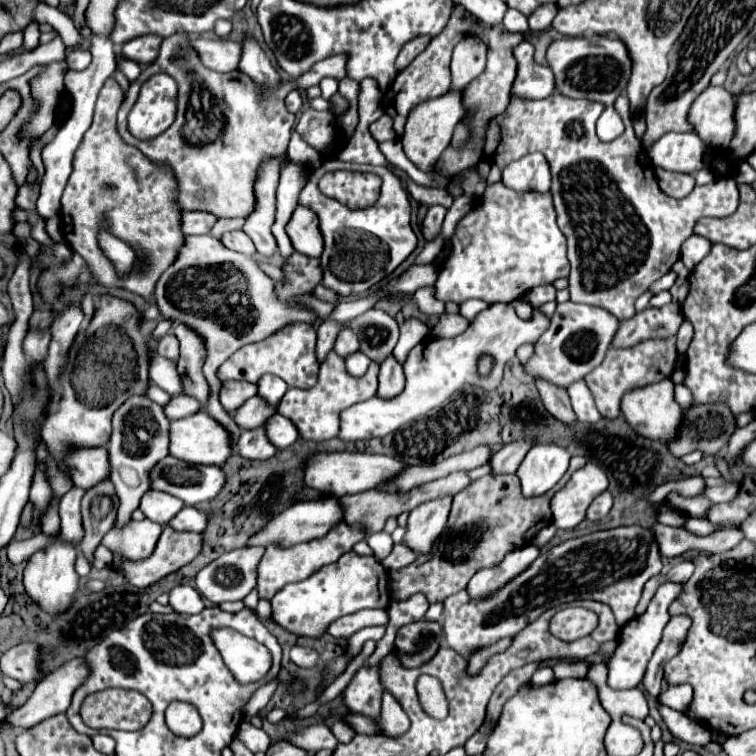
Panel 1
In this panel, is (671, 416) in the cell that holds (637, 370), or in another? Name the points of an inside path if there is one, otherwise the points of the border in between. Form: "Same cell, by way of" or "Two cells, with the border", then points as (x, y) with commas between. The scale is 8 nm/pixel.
Two cells, with the border (620, 416), (620, 402), (624, 398), (624, 394), (634, 388), (641, 388), (649, 385), (649, 383), (656, 383), (670, 378)

